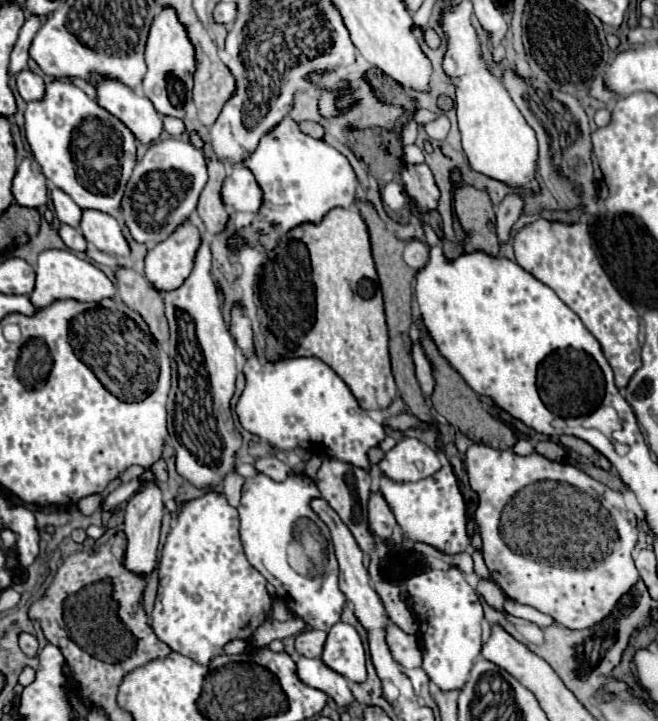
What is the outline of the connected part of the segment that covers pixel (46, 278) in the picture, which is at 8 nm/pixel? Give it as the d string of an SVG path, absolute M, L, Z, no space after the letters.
M47 249L39 255L37 261L37 283L35 283L35 291L29 295L31 303L35 307L47 307L53 301L59 299L75 299L75 301L99 301L99 299L115 299L115 285L111 283L111 279L97 269L93 263L79 259L75 253L71 251L61 251L61 249Z

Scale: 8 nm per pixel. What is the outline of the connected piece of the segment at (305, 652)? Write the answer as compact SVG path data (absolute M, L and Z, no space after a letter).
M307 629L295 637L295 651L303 657L321 657L327 633L317 629Z

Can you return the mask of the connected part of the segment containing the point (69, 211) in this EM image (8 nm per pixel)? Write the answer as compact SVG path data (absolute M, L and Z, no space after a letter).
M53 189L51 193L51 199L53 199L53 205L55 205L55 211L57 211L57 217L61 223L67 223L71 227L77 227L81 223L81 209L79 205L63 191L59 189Z

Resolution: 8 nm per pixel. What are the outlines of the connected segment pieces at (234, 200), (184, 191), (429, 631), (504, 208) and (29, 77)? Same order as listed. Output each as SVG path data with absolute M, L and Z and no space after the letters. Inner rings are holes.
M235 165L223 183L223 201L235 211L259 211L263 205L263 191L255 183L255 175L243 165Z
M165 139L149 147L145 157L133 169L127 183L125 197L121 203L123 221L131 235L145 245L165 241L179 223L183 223L197 207L199 193L207 183L207 159L201 149L181 139ZM175 171L177 171L177 193L175 193Z
M451 569L447 577L429 577L425 573L407 581L411 609L419 621L419 637L423 641L423 671L441 689L461 689L481 651L483 607L473 587L463 579L459 569Z
M519 193L505 195L505 199L497 205L497 235L501 241L509 239L511 225L517 221L521 211L523 211L523 197Z
M25 69L17 75L17 89L27 103L29 101L39 101L45 95L45 81L43 81L41 75L35 75L33 71Z

